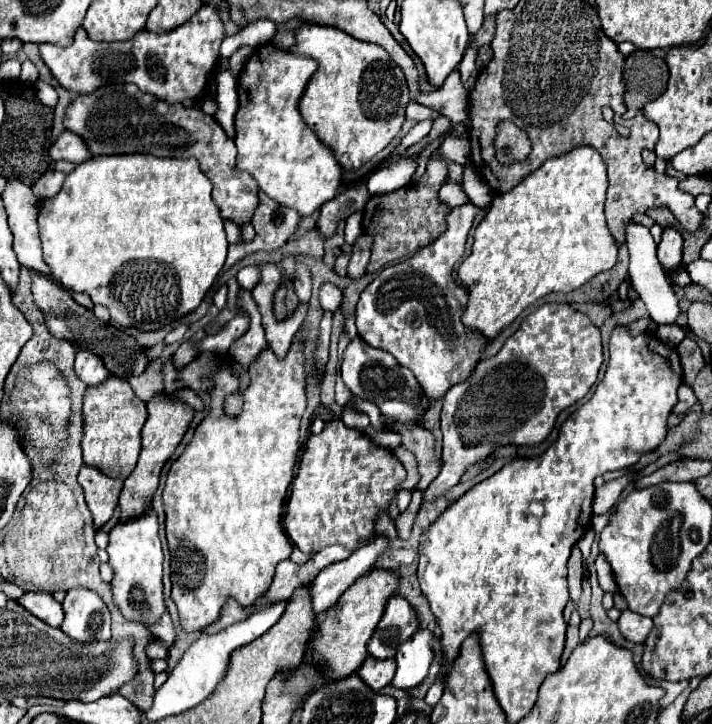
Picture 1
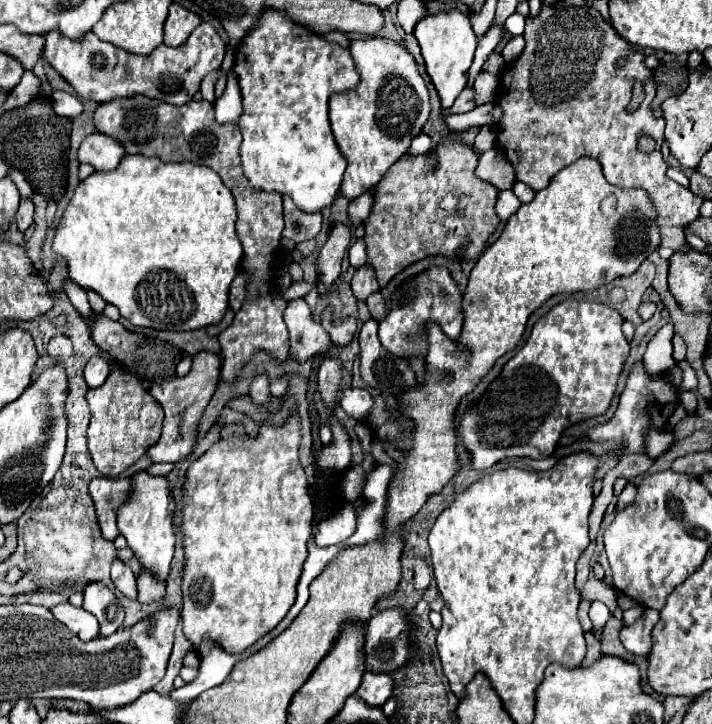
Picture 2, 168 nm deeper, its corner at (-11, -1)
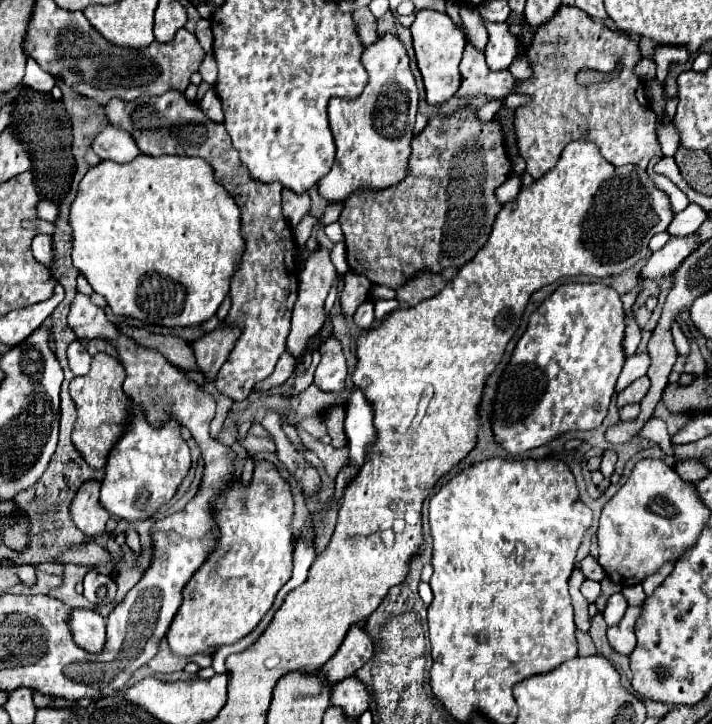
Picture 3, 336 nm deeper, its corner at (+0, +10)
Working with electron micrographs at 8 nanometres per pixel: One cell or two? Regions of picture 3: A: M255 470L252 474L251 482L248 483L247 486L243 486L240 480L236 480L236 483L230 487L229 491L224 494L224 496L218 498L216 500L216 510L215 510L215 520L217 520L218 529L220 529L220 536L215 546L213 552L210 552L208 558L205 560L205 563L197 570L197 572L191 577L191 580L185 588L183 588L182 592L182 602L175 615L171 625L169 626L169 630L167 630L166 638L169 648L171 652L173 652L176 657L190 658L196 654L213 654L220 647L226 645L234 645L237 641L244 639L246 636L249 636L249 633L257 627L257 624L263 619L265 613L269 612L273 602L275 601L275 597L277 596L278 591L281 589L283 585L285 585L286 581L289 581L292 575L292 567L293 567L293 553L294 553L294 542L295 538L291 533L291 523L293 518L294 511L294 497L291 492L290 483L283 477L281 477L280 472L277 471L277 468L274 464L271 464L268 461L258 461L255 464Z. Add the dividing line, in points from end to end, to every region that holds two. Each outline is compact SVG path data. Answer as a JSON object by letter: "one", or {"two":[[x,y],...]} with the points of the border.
{"A":"one"}

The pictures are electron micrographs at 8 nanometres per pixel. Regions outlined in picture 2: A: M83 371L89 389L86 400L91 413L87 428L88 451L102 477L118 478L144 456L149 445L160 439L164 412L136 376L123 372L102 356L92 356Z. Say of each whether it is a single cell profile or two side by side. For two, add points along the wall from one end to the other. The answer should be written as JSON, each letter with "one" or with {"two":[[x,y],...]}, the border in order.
{"A":{"two":[[113,365],[105,380],[97,387],[89,389]]}}

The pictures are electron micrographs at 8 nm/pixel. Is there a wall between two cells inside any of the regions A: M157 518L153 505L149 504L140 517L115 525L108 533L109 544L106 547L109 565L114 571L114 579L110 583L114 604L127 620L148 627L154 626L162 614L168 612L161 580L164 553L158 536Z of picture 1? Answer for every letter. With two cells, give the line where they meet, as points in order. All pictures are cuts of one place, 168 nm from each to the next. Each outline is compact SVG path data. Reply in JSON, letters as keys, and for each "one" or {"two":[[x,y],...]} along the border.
{"A":"one"}

